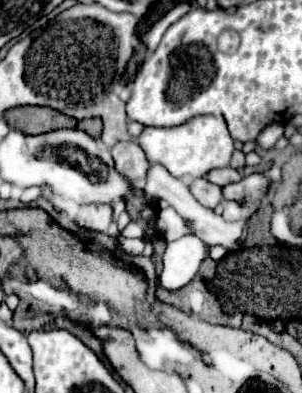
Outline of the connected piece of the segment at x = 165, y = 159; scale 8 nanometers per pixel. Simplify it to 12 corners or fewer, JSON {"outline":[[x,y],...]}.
{"outline":[[221,115],[145,127],[149,163],[173,177],[229,167],[233,139]]}

